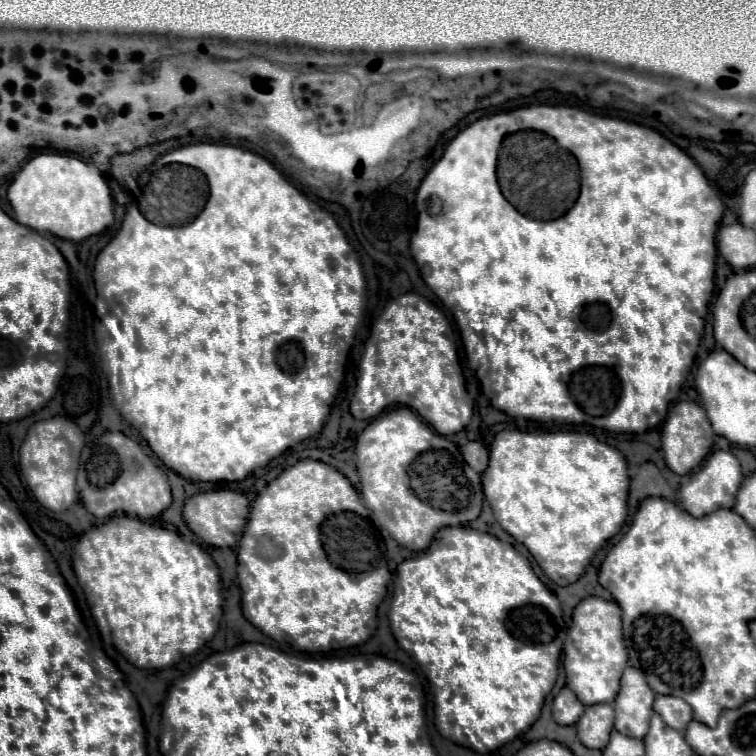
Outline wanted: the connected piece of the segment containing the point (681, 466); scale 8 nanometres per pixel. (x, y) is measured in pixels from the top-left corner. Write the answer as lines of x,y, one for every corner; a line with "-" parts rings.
679,401
670,405
667,413
667,421
663,425
663,437
661,437
661,449
665,453
665,463
667,467
677,473
677,475
685,475
691,469
695,469
705,455
709,453
711,445
713,445
715,433
711,429
711,423
707,419
705,409
701,409
695,401

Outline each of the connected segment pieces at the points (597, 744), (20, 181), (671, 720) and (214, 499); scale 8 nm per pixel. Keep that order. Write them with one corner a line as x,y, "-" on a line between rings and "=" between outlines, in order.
597,703
585,707
583,717
577,721
577,735
585,747
603,749
613,729
613,705
=
41,153
21,167
7,191
17,221
39,233
83,241
113,223
111,191
99,169
71,155
=
657,695
653,709
663,717
663,721
669,727
679,729
679,731
685,731
687,723
693,719
691,707
683,699
673,697
673,695
=
219,489
219,491
205,491
197,493
191,499
187,499
183,507
183,519
187,527
207,545
213,547
233,547
243,533
243,527
247,523
249,515
249,501
243,493
235,493
231,489

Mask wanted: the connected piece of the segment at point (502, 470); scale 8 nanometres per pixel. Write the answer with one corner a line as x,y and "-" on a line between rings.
501,431
491,443
489,465
483,471
483,495
489,501
499,525
523,543
543,573
557,585
575,583
595,551
619,533
627,517
629,475
625,457
595,435
575,431
555,433

